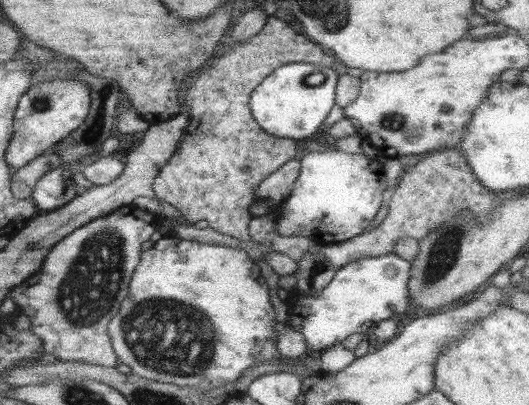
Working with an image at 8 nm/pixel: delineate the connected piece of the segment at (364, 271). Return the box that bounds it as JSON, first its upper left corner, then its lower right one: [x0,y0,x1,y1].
[286,253,410,350]

